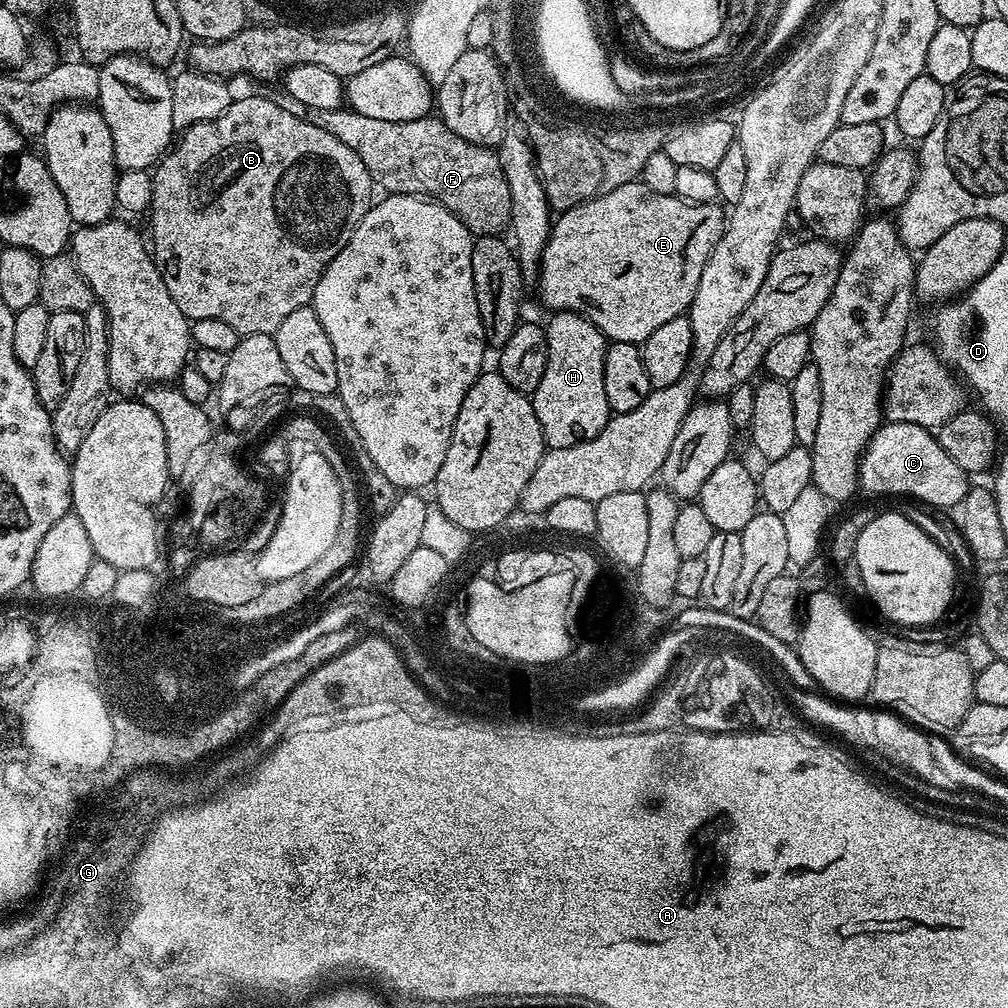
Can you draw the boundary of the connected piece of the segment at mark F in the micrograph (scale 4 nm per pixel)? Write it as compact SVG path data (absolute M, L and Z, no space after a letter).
M244 73L227 77L226 84L232 101L256 95L266 96L268 100L294 117L304 118L311 125L319 126L327 133L333 134L340 142L354 149L362 158L373 185L379 189L381 187L383 193L423 196L436 200L439 204L446 206L476 236L499 235L502 229L505 231L511 223L512 207L510 206L509 184L502 172L499 155L491 147L466 142L465 139L458 138L439 117L427 115L422 119L414 119L410 122L387 122L360 115L349 108L339 108L334 111L307 108L303 102L294 97L294 94L290 94L283 87L278 86L276 90L265 89L267 88L265 85L258 83L252 76Z

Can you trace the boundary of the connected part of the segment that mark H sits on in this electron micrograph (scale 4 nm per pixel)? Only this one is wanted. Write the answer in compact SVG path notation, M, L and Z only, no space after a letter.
M558 312L549 317L544 328L548 347L546 370L530 399L548 448L578 446L578 442L602 434L610 419L604 381L606 338L577 312Z

